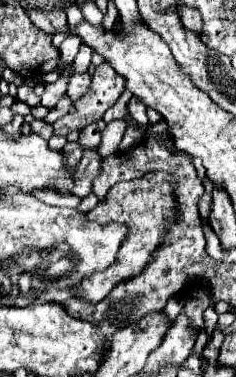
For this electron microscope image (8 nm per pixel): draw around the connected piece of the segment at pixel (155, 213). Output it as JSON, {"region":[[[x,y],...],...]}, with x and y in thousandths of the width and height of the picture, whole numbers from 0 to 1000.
{"region":[[[627,459],[593,475],[492,485],[458,507],[449,533],[415,538],[390,560],[373,560],[364,576],[390,586],[415,586],[424,597],[517,592],[542,602],[542,618],[508,650],[492,692],[458,714],[407,719],[407,724],[356,735],[331,756],[305,761],[305,777],[331,793],[356,793],[373,804],[415,804],[475,772],[475,761],[492,751],[517,751],[525,740],[585,729],[610,714],[610,703],[627,703],[644,692],[644,666],[669,655],[686,607],[712,602],[712,592],[729,592],[729,560],[746,560],[746,544],[729,538],[729,501],[720,501],[712,480],[695,475],[695,459]]]}

